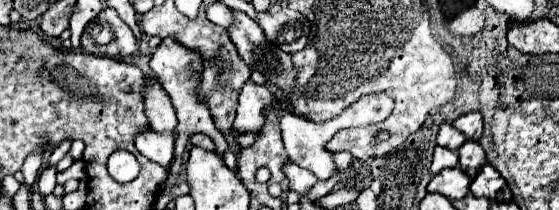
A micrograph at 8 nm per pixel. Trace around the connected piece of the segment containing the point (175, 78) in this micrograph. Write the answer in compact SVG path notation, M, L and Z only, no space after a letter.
M163 38L163 42L157 46L155 54L151 56L151 70L153 74L157 76L157 80L161 82L161 86L167 90L167 94L171 96L173 100L173 106L177 110L177 128L175 128L175 149L174 149L174 161L171 166L171 184L165 188L171 190L175 184L177 184L177 176L180 175L182 170L182 158L183 150L189 142L189 136L195 134L195 132L203 132L207 134L209 138L215 140L215 153L223 160L223 154L228 149L228 144L221 132L215 128L213 124L213 118L209 114L209 108L205 102L201 102L199 98L199 84L201 84L201 72L203 72L203 60L201 60L201 54L199 52L193 52L189 48L185 48L181 42L177 42L175 38Z

